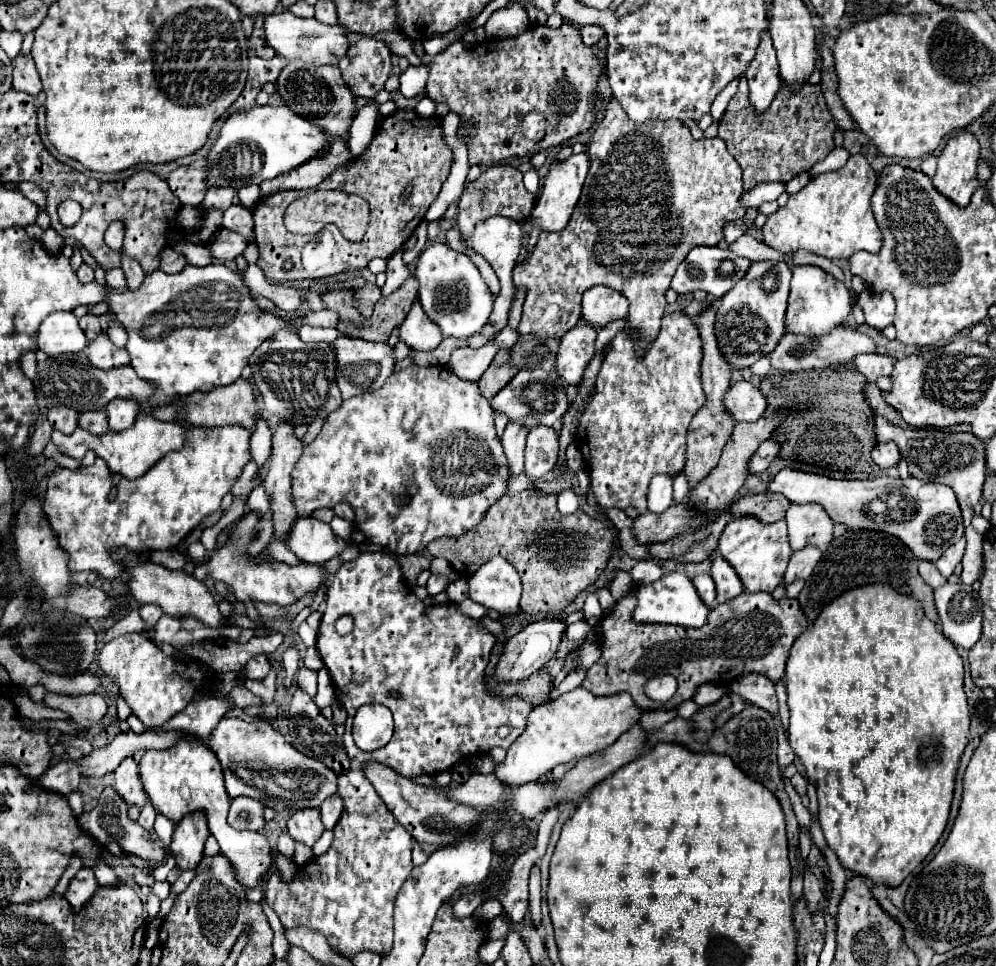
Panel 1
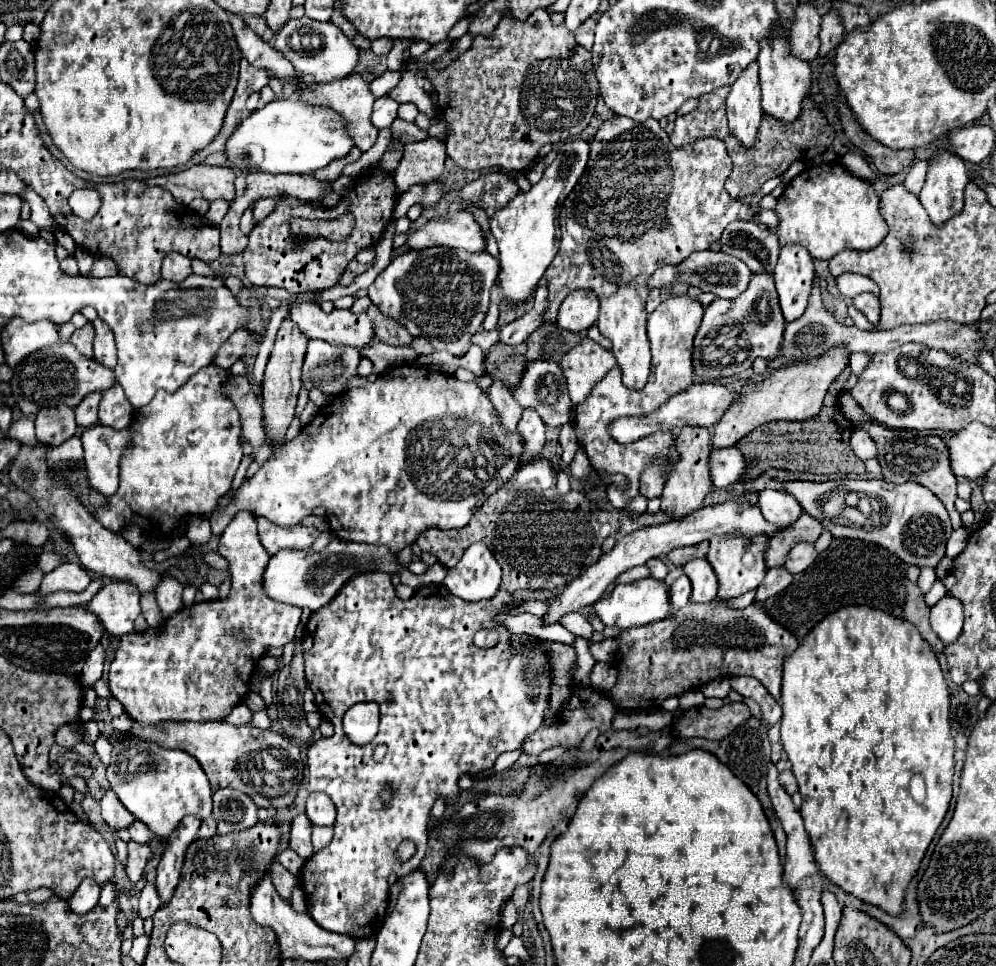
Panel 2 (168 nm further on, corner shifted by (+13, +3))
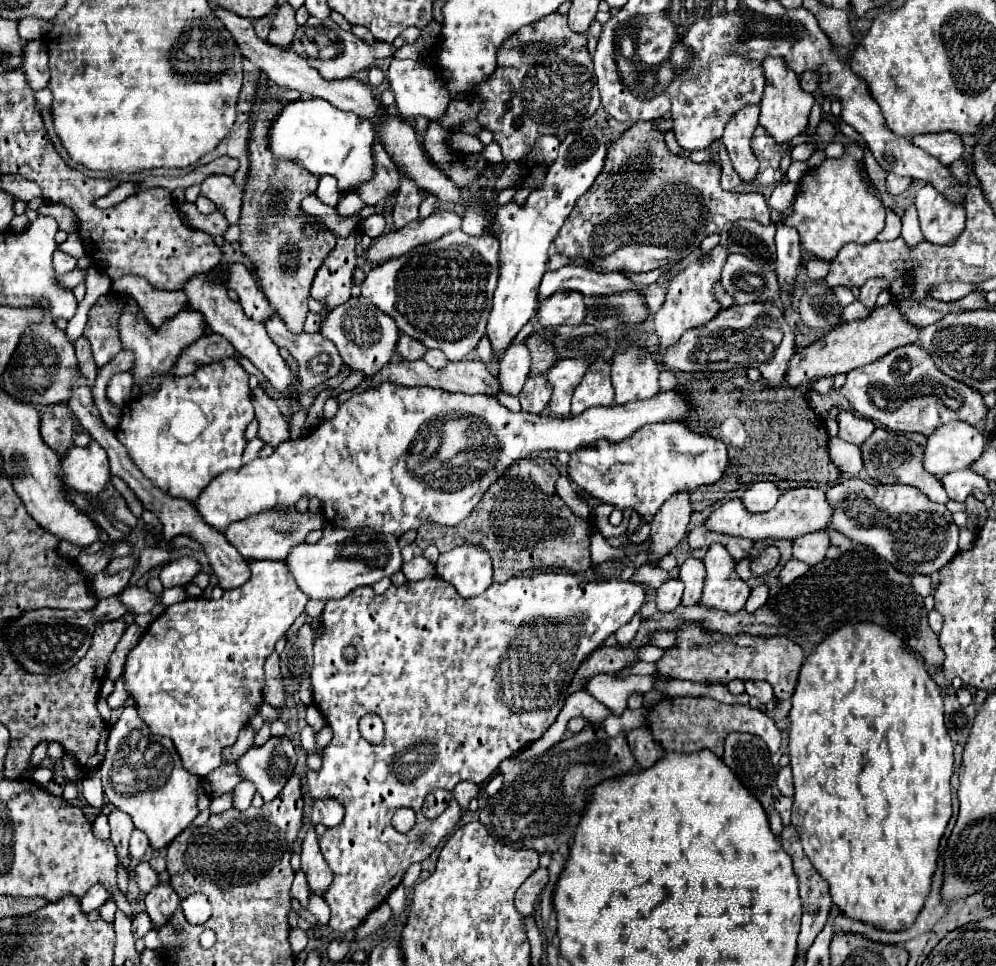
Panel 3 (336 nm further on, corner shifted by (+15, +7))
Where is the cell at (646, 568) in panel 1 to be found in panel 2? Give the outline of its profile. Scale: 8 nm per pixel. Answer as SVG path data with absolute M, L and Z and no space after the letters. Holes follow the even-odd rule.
M653 558L653 560L649 560L645 566L651 570L651 576L655 576L655 578L659 578L659 580L663 580L663 578L667 576L667 572L669 572L667 564L665 564L663 560L659 560L659 558Z

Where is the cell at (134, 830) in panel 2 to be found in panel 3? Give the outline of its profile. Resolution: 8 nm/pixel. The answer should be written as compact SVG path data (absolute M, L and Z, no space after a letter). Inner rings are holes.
M133 830L133 834L131 834L131 842L129 842L129 852L131 852L131 858L139 860L139 858L147 852L147 848L149 848L149 842L145 840L145 834L141 834L141 832Z

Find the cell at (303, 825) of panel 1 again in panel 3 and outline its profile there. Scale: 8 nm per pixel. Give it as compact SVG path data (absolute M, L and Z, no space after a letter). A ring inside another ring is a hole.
M313 828L307 832L305 842L303 842L301 870L307 874L311 894L323 896L329 890L329 884L333 882L333 872L317 848L317 834Z

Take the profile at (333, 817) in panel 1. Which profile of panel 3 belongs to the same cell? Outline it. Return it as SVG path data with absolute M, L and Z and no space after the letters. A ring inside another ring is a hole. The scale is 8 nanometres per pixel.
M333 798L315 800L313 810L311 810L311 818L313 818L313 824L323 824L327 828L335 828L345 818L345 808Z

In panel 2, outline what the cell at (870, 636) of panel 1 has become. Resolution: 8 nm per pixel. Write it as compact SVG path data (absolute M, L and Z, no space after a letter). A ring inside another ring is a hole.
M851 604L851 606L841 606L837 612L831 612L825 616L817 626L811 628L811 632L799 642L799 648L785 656L783 660L783 680L781 680L781 708L783 708L783 718L781 718L781 744L783 750L787 752L787 758L791 762L791 770L797 778L799 792L803 798L801 804L801 816L805 820L805 828L811 838L811 846L815 850L815 860L819 862L819 870L841 890L853 894L855 898L875 904L889 912L891 916L901 914L903 906L903 892L913 874L917 872L921 858L925 850L929 848L939 824L943 822L949 802L951 802L951 778L953 778L953 752L955 752L955 740L951 734L949 726L949 686L945 682L941 664L931 650L931 646L919 636L919 630L903 620L897 618L889 612L871 608L867 604ZM921 772L927 784L927 796L919 804L913 800L909 794L909 778Z

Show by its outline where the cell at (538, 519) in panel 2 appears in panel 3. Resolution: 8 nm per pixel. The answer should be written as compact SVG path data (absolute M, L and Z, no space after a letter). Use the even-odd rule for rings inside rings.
M525 458L513 464L501 480L489 486L481 504L473 508L469 518L455 528L439 524L423 524L417 530L415 544L425 550L435 544L439 552L453 550L455 546L477 544L487 550L493 562L493 580L505 582L525 570L571 570L585 572L591 568L589 536L591 526L577 518L569 506L557 496L553 488L553 470L549 460Z

